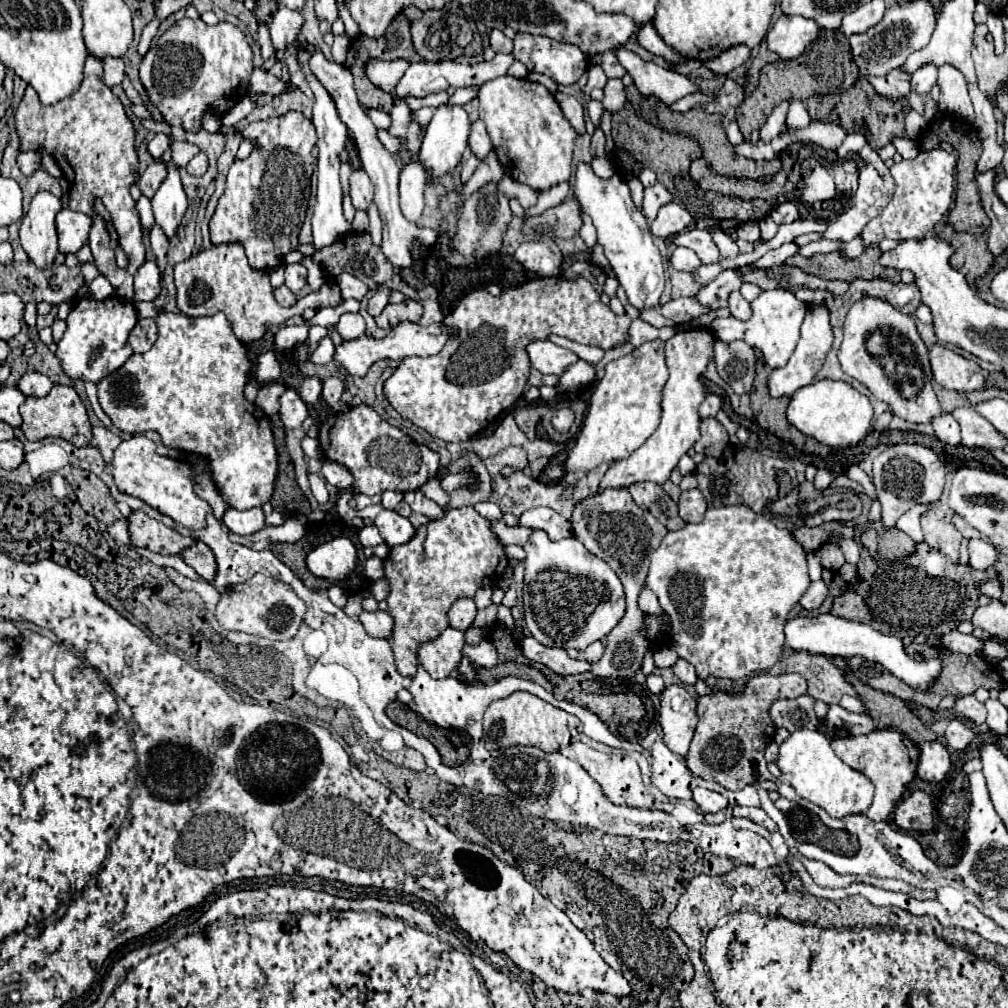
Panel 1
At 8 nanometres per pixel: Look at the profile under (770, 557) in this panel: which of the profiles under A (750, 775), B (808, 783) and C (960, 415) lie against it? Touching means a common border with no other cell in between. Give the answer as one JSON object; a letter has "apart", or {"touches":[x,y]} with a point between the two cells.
{"A":{"touches":[758,673]},"B":"apart","C":"apart"}

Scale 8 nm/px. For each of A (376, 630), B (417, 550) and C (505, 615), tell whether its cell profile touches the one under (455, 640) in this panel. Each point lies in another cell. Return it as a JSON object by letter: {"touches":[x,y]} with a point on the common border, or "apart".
{"A":"apart","B":{"touches":[428,640]},"C":"apart"}

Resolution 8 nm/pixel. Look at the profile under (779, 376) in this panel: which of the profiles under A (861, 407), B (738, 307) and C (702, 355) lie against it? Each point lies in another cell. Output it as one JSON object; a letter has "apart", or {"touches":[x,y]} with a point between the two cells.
{"A":{"touches":[801,388]},"B":"apart","C":"apart"}

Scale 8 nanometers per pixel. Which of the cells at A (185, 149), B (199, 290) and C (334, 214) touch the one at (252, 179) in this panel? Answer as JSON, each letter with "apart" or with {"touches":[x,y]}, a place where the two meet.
{"A":"apart","B":{"touches":[245,253]},"C":{"touches":[315,130]}}

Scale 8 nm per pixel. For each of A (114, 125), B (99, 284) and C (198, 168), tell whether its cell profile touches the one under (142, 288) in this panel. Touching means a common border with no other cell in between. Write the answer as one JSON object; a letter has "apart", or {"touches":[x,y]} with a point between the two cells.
{"A":{"touches":[133,280]},"B":"apart","C":"apart"}

